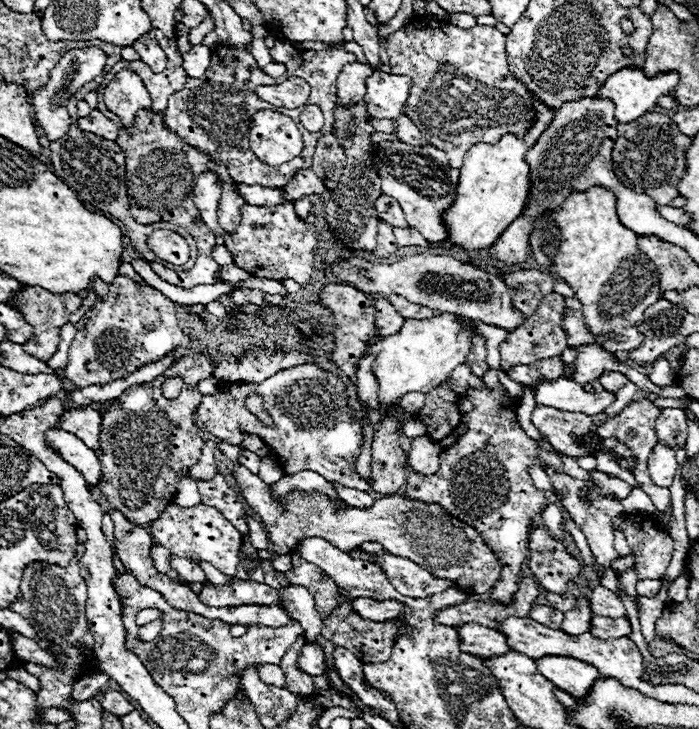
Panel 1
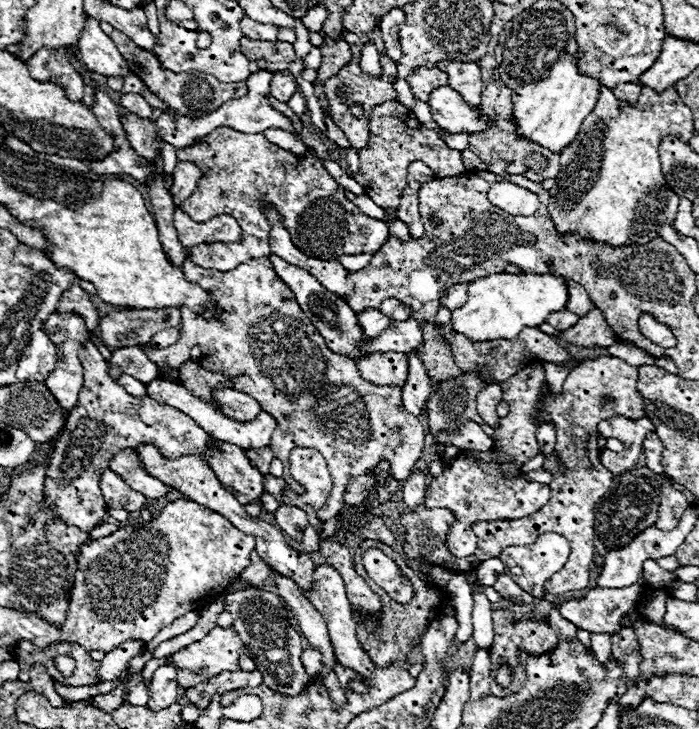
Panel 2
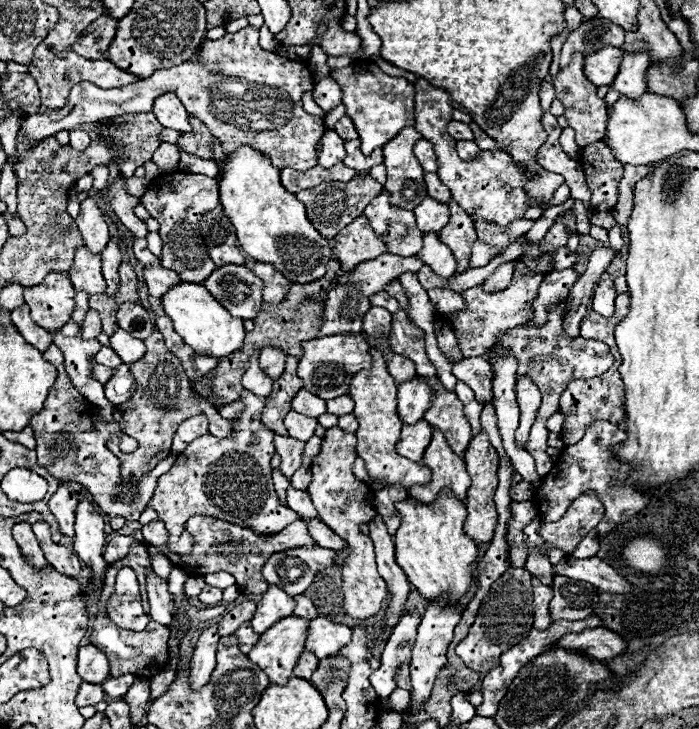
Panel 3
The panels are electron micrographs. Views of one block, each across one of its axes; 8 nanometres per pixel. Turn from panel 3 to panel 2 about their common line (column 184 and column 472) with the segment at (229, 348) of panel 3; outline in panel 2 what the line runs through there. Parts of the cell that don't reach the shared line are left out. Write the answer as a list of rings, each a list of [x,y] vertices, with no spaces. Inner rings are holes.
[[[490,274],[470,282],[466,294],[466,304],[452,310],[450,324],[454,332],[464,334],[472,342],[516,338],[522,328],[540,326],[546,322],[548,314],[564,310],[564,304],[568,302],[564,278],[552,274]]]

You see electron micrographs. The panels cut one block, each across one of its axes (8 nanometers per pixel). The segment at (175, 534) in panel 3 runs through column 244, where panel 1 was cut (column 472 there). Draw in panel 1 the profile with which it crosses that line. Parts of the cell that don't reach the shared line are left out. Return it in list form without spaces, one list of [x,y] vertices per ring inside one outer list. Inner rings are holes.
[[[488,370],[484,374],[484,382],[492,388],[488,390],[472,390],[466,394],[466,398],[472,402],[472,410],[462,414],[460,422],[468,426],[468,432],[464,436],[458,438],[458,442],[452,448],[446,448],[442,452],[442,466],[440,472],[436,476],[416,476],[410,474],[406,480],[406,498],[410,500],[422,500],[422,502],[434,502],[440,504],[448,514],[456,516],[458,520],[470,524],[472,528],[476,528],[476,532],[484,538],[484,542],[492,548],[492,552],[500,558],[500,582],[494,584],[494,590],[490,594],[490,600],[498,600],[498,602],[510,602],[518,590],[518,574],[520,574],[520,566],[526,560],[528,554],[528,524],[530,520],[542,512],[542,508],[548,504],[548,496],[546,492],[534,488],[532,478],[528,476],[526,468],[538,464],[534,458],[540,456],[542,460],[546,460],[548,464],[556,464],[556,468],[562,470],[562,462],[556,454],[546,454],[542,452],[536,442],[532,438],[528,438],[516,418],[516,408],[518,402],[508,398],[506,390],[498,384],[498,376],[494,370]]]

